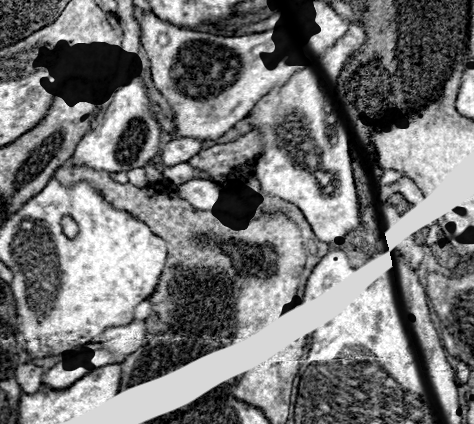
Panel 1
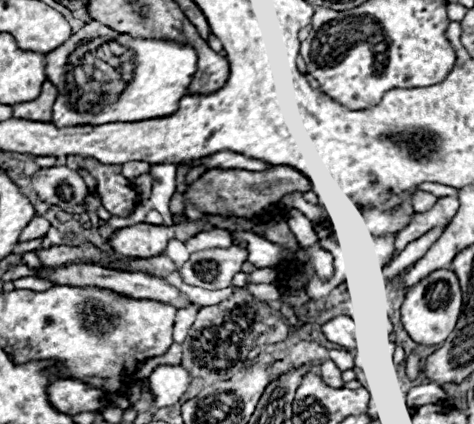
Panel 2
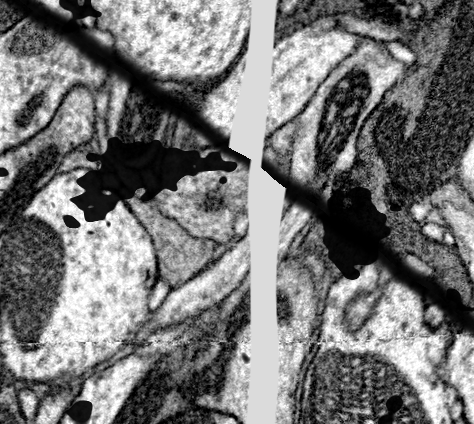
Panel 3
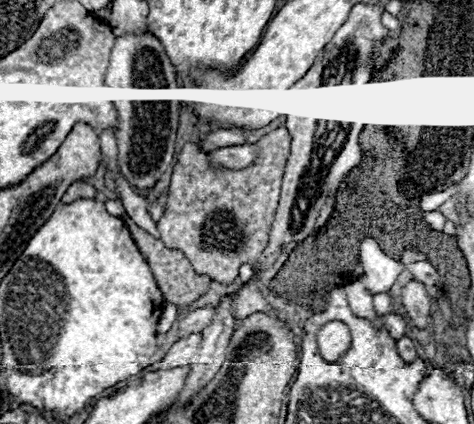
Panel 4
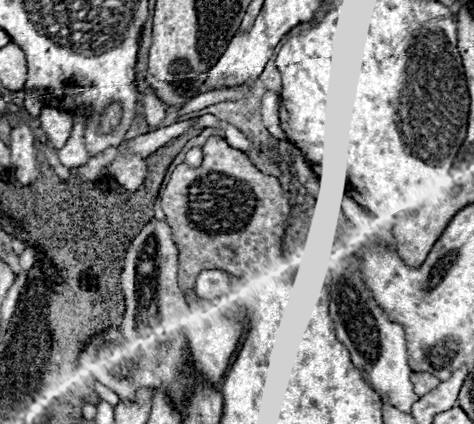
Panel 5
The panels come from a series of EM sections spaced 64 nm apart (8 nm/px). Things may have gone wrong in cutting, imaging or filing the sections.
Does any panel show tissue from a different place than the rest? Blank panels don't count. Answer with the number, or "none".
2

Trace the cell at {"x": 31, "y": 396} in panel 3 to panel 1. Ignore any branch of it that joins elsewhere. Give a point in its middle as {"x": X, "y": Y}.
{"x": 30, "y": 376}

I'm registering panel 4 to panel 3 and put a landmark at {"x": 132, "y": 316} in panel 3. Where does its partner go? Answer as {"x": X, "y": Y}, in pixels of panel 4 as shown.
{"x": 139, "y": 341}

